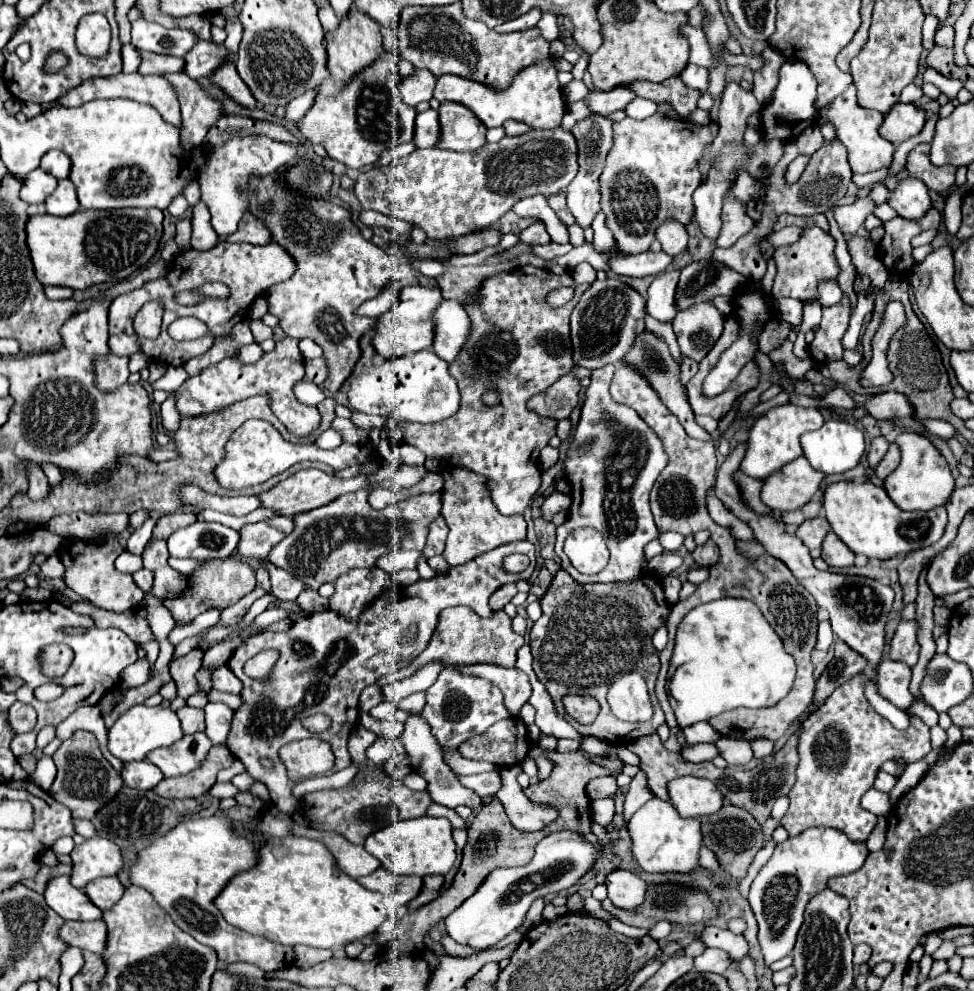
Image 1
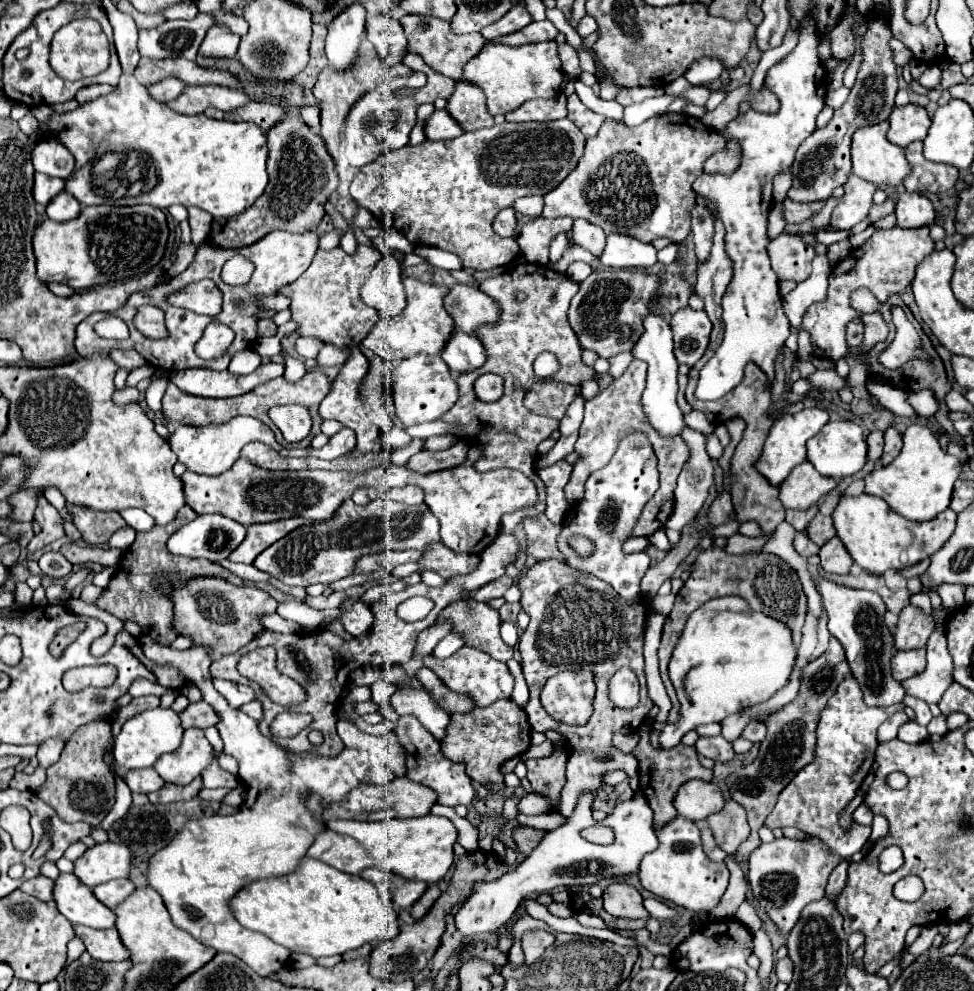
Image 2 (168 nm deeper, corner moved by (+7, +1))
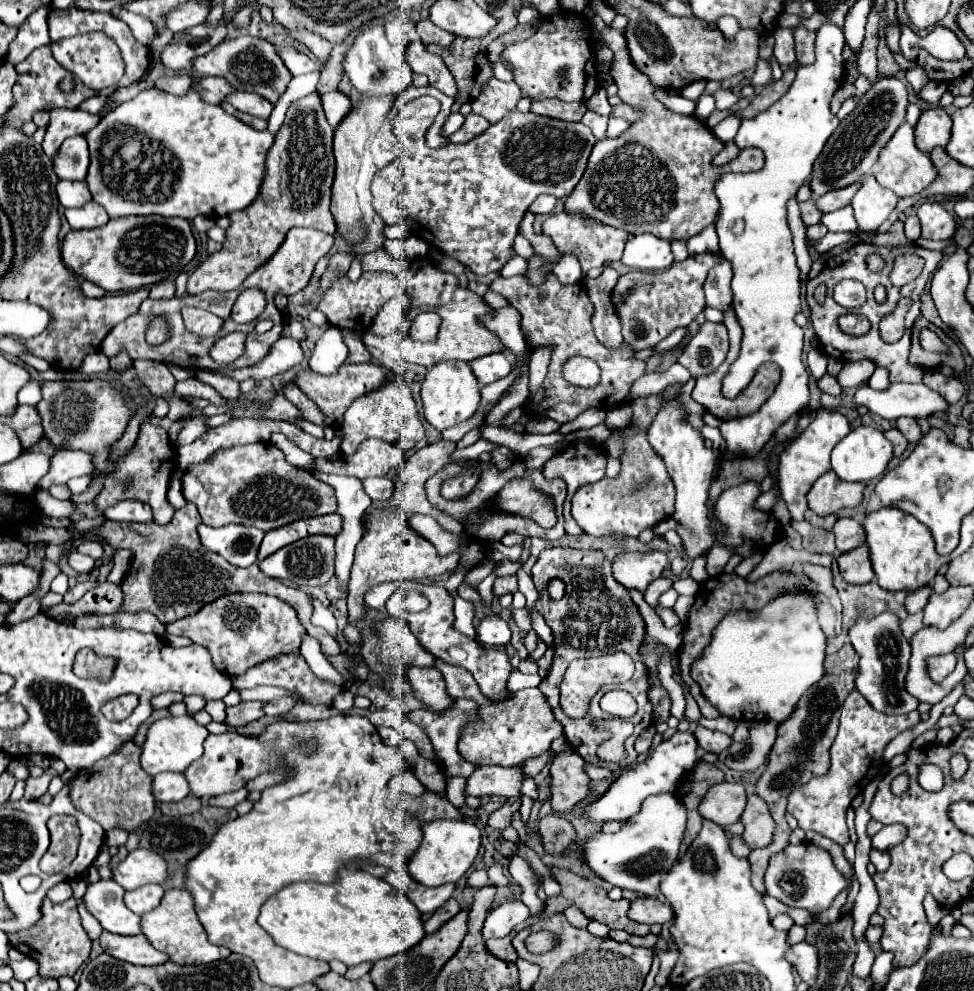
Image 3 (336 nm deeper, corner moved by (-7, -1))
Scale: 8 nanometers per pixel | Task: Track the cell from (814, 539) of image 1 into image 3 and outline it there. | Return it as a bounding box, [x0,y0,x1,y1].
[834,518,866,552]

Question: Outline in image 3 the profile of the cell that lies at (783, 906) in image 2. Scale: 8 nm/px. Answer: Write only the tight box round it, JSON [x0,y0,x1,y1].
[766,842,848,914]

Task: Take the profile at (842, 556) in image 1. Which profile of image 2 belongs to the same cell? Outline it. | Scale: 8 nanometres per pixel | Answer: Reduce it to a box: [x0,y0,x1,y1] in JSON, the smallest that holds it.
[818,538,852,574]

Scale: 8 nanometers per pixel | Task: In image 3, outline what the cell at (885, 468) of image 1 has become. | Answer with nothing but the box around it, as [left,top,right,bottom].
[896,418,922,442]

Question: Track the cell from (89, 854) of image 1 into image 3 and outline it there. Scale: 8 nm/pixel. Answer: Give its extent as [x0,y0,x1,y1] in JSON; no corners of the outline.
[114,848,168,890]

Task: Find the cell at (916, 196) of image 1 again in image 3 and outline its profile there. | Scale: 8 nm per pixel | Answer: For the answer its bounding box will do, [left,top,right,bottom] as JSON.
[918,202,958,240]

